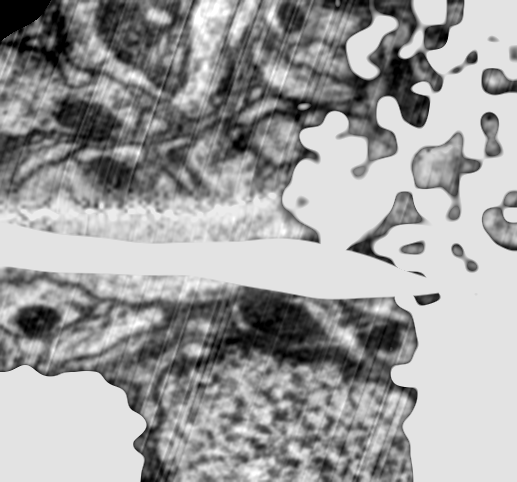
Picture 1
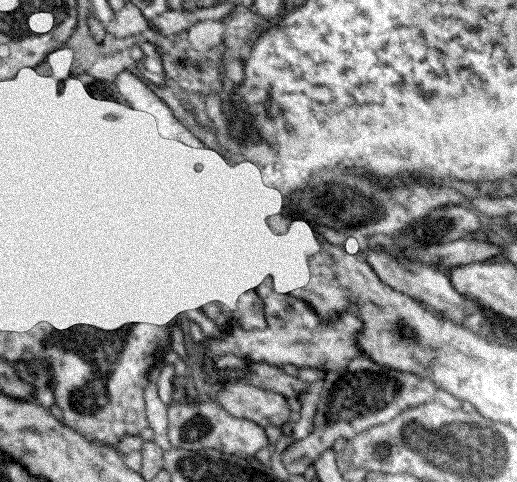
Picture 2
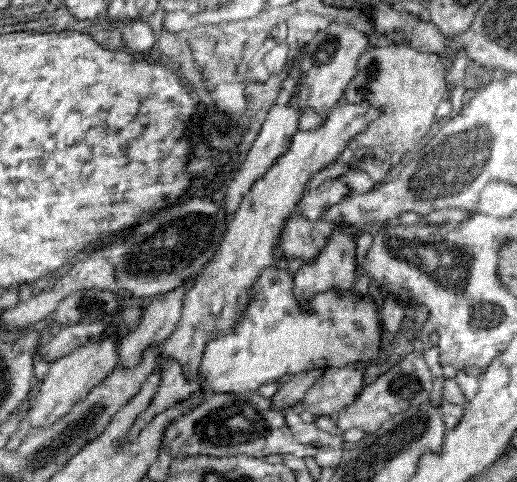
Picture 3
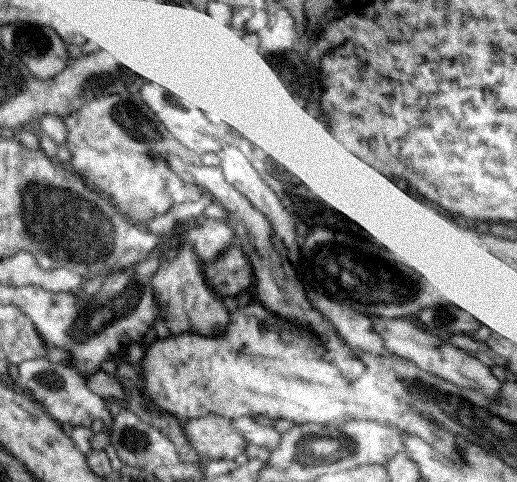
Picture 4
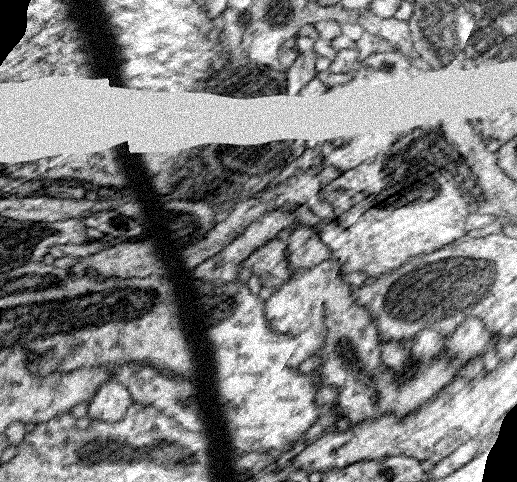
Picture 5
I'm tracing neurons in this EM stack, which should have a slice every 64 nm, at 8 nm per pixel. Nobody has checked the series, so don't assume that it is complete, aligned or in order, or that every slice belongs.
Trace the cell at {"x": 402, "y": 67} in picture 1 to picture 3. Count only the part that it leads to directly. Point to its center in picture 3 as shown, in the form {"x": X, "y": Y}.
{"x": 227, "y": 426}

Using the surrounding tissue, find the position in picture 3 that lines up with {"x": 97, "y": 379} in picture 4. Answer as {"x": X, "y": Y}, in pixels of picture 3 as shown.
{"x": 439, "y": 324}

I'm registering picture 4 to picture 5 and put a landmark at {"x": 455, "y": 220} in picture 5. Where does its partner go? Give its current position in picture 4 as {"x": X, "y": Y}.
{"x": 79, "y": 142}

